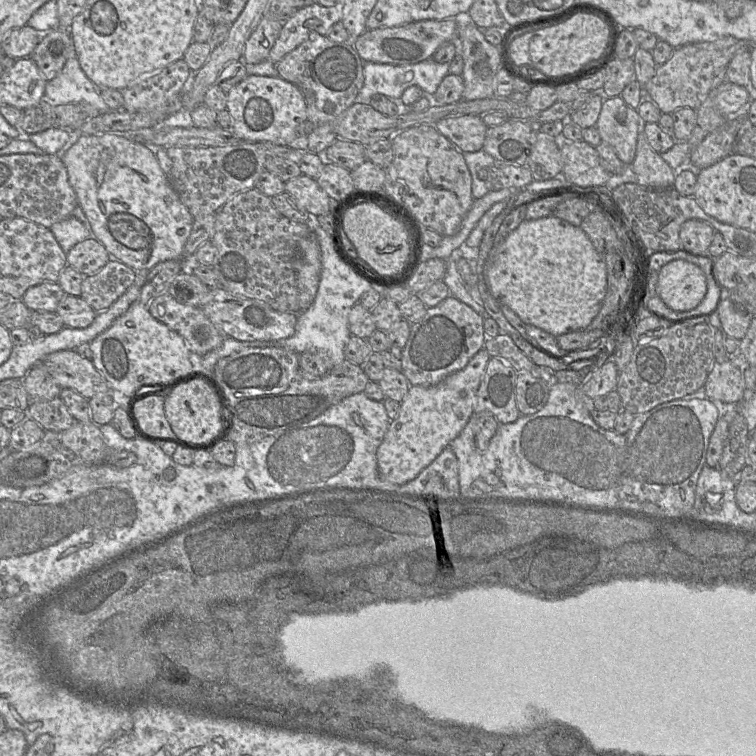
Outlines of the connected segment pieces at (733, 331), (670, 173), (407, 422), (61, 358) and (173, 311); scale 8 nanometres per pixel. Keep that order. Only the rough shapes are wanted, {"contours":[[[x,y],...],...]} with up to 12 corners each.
{"contours":[[[722,289],[717,313],[725,336],[741,341],[753,317]],[[641,120],[630,165],[643,187],[674,188],[677,171],[651,148]],[[491,356],[410,386],[377,449],[381,476],[413,480],[474,414]],[[75,350],[43,363],[61,389],[87,399],[111,390],[92,360]],[[168,293],[148,310],[201,357],[225,338],[201,307]]]}

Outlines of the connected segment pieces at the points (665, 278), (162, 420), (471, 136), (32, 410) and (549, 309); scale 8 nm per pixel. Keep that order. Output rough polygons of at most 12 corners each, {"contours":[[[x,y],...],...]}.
{"contours":[[[697,265],[659,272],[657,294],[672,310],[695,309],[707,293]],[[165,397],[134,407],[139,428],[153,437],[178,439],[166,418]],[[481,116],[446,118],[434,126],[464,153],[483,150]],[[60,397],[31,400],[26,412],[45,431],[75,419]],[[524,219],[485,278],[526,325],[586,328],[606,265],[581,227]]]}

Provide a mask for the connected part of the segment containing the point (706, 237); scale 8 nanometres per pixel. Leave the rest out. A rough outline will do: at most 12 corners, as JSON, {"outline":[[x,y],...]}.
{"outline":[[691,219],[680,228],[683,250],[708,256],[715,229]]}

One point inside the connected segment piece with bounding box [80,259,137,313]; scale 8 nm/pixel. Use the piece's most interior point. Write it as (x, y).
(100, 290)

